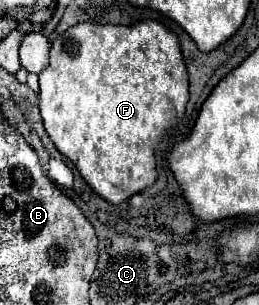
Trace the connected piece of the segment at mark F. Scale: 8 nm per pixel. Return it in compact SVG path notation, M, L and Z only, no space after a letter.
M141 20L131 26L75 24L55 38L49 66L39 74L39 110L49 138L75 164L85 182L111 204L121 204L155 184L155 148L167 130L183 120L187 100L187 66L179 38L157 20Z

